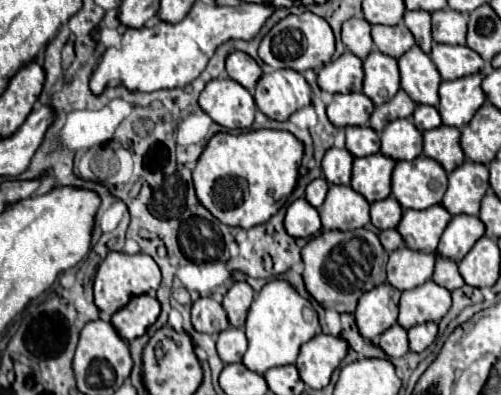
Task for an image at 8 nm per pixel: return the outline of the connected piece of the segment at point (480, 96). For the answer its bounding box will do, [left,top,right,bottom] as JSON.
[437,74,485,128]

